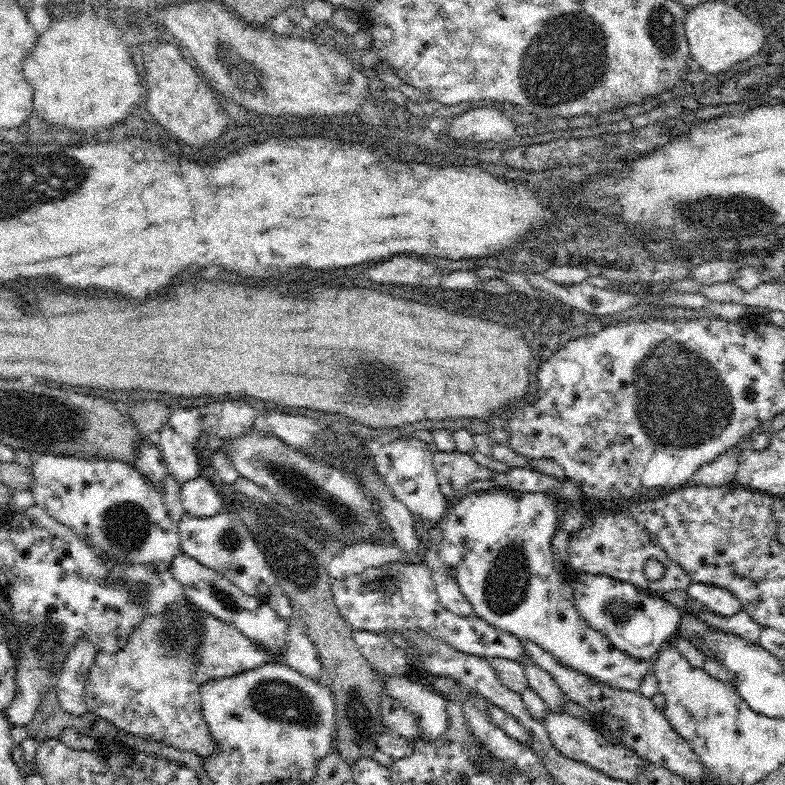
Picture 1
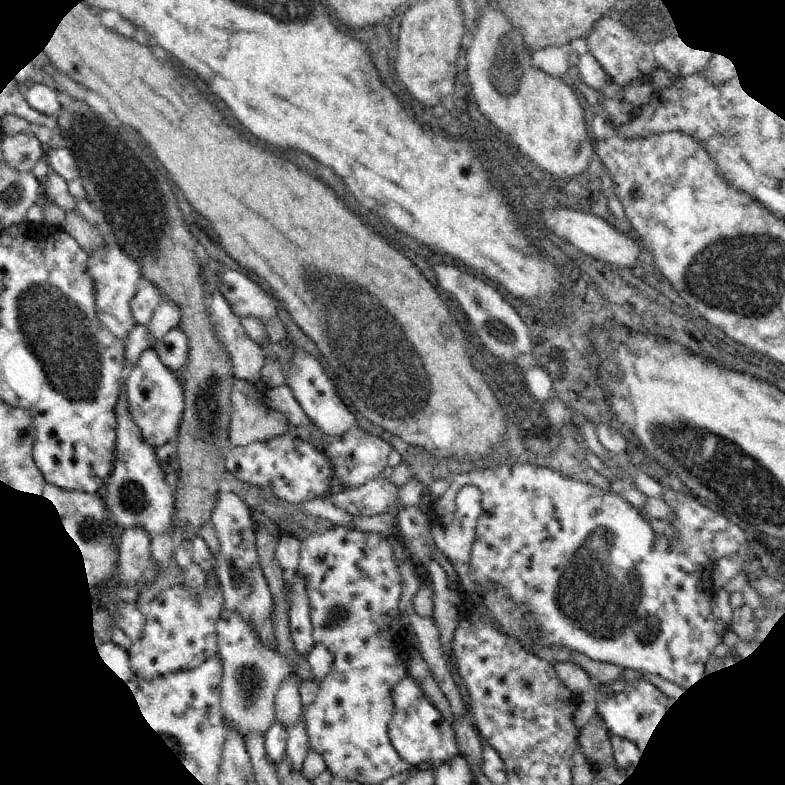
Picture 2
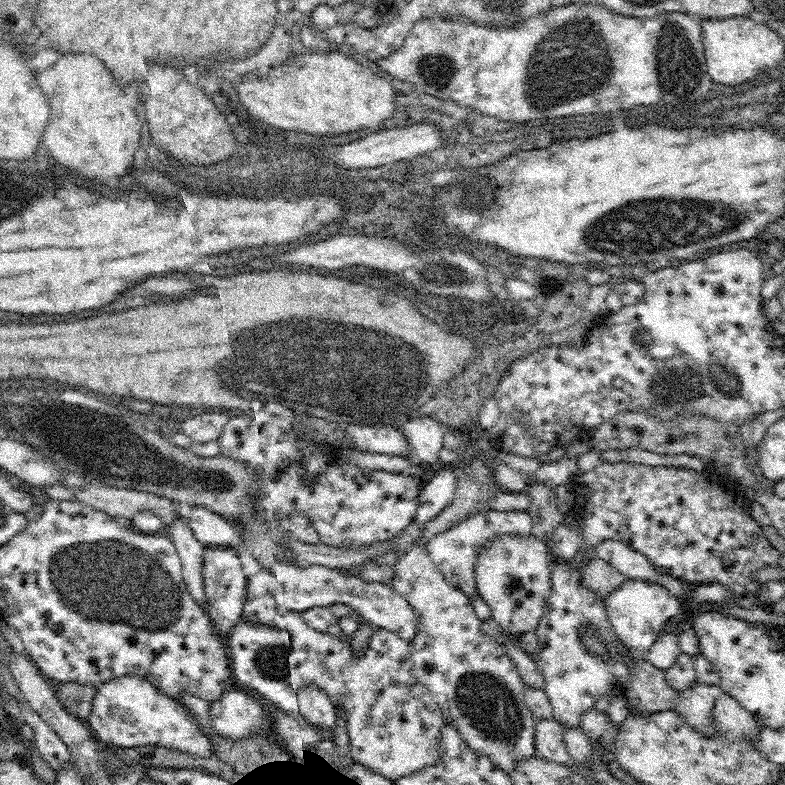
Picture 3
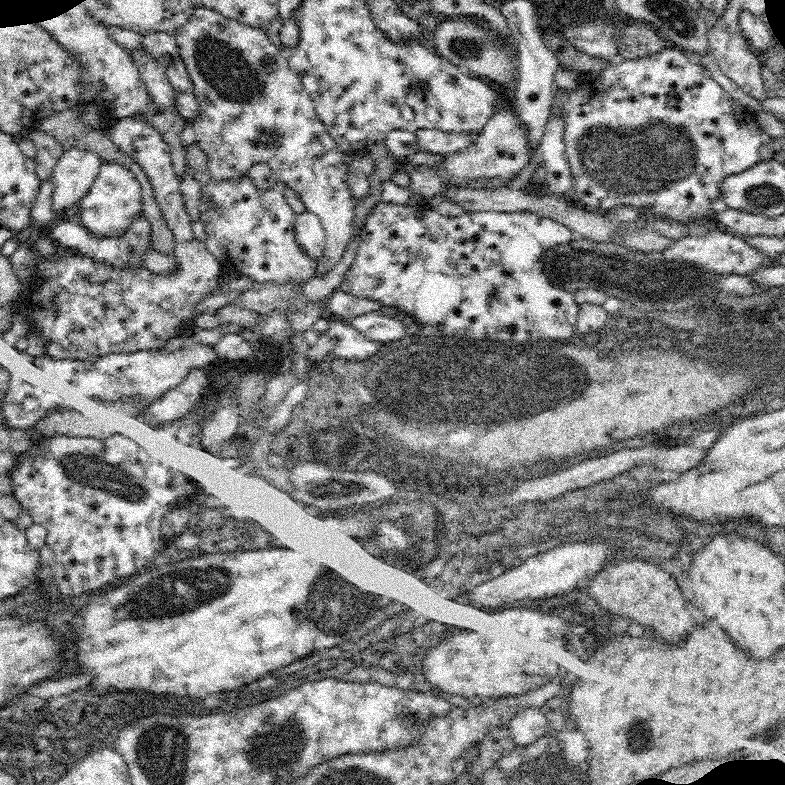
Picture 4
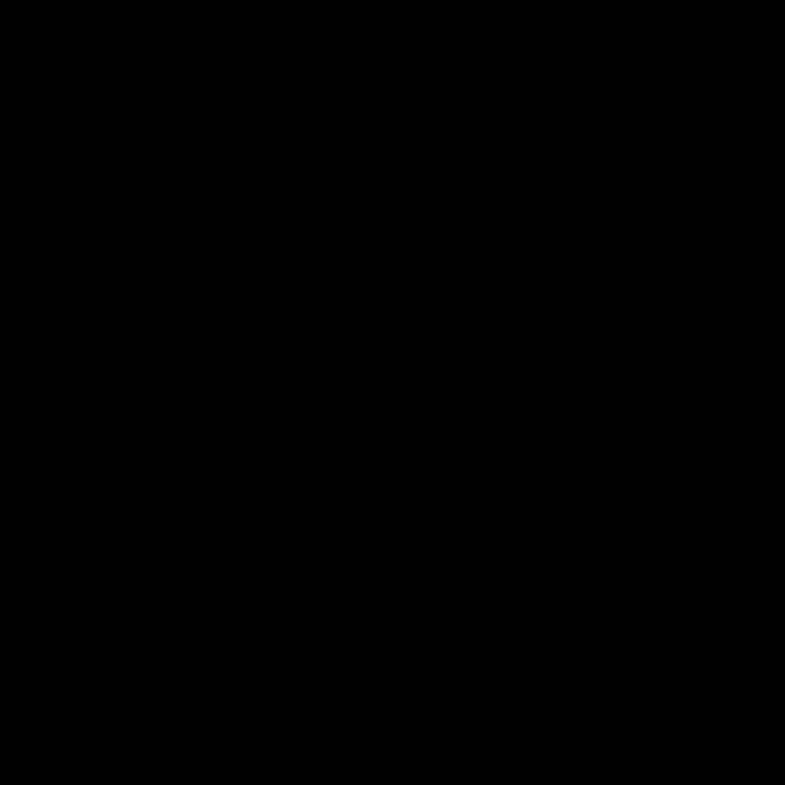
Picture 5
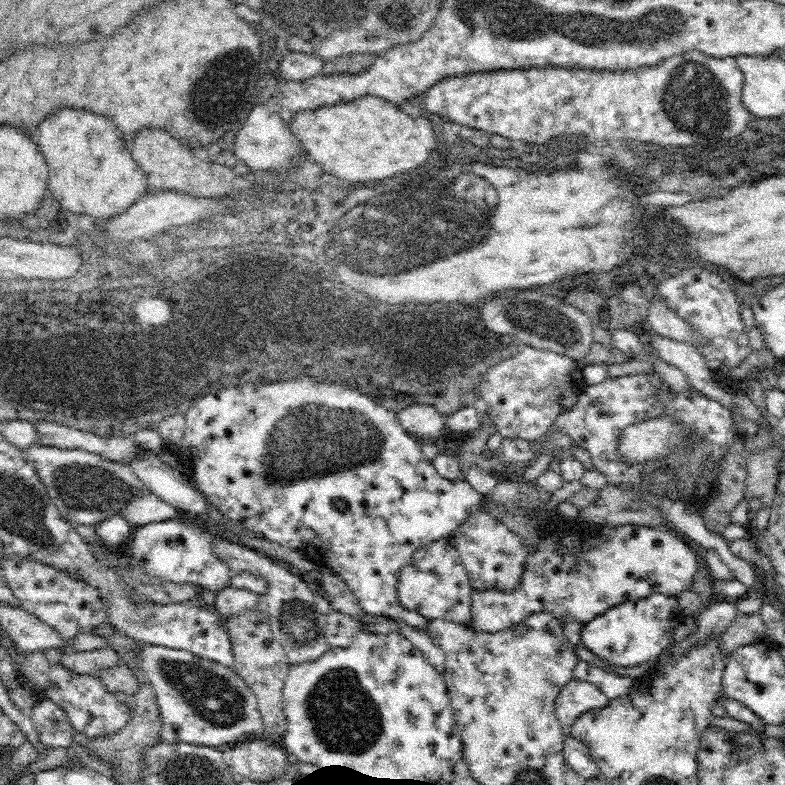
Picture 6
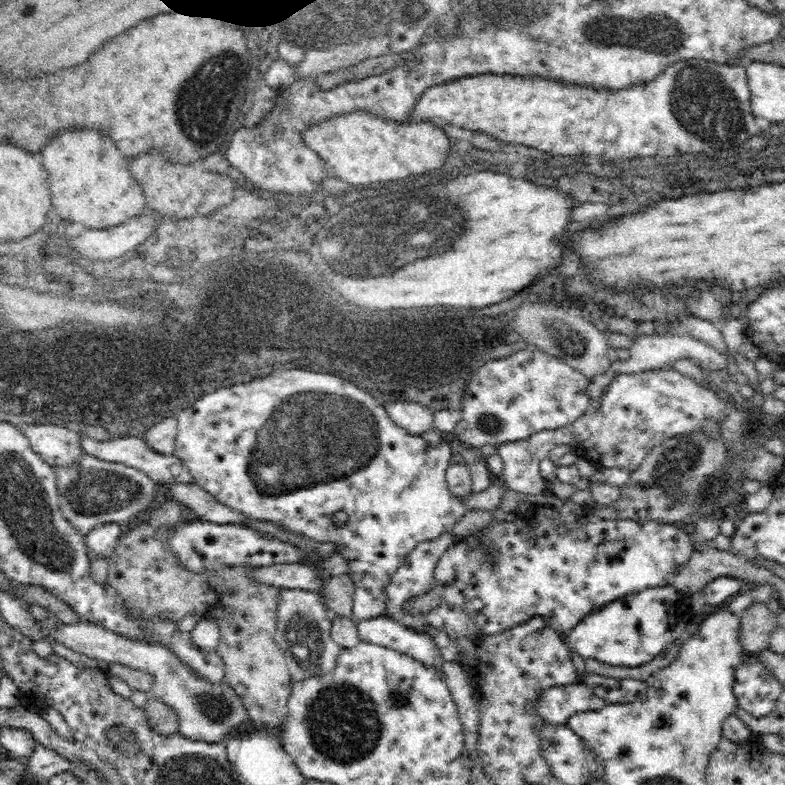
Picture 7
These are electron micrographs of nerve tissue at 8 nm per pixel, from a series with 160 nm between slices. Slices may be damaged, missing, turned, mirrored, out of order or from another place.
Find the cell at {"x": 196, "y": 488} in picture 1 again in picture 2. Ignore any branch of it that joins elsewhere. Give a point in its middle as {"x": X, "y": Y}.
{"x": 172, "y": 349}

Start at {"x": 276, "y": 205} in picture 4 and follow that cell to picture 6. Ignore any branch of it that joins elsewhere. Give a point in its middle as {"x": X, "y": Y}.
{"x": 495, "y": 559}

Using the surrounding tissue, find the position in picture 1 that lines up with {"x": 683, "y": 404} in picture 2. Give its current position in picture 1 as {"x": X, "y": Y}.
{"x": 613, "y": 203}

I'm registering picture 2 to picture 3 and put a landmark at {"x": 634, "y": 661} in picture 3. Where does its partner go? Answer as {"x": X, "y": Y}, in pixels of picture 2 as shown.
{"x": 385, "y": 762}

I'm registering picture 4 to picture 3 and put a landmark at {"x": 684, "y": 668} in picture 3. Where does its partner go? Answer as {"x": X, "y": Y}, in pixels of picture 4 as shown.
{"x": 57, "y": 156}

